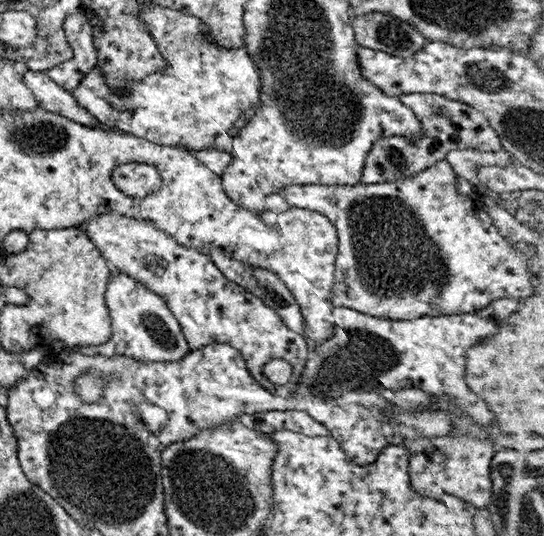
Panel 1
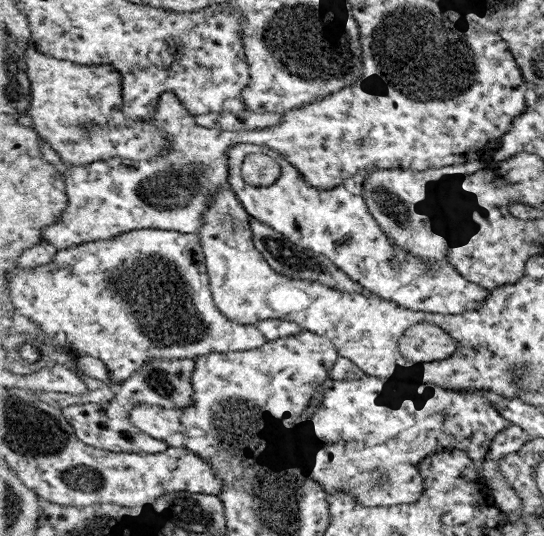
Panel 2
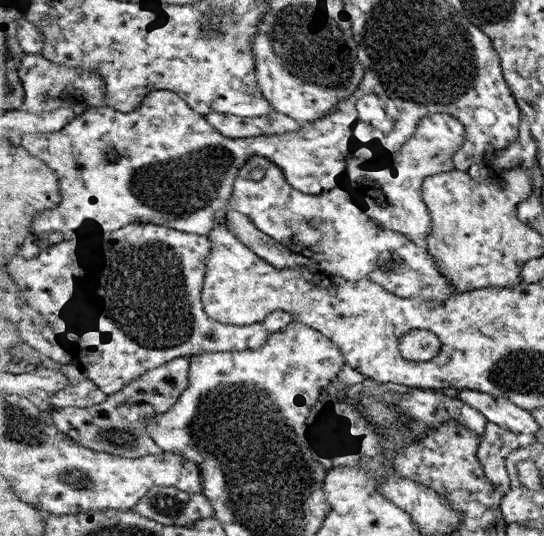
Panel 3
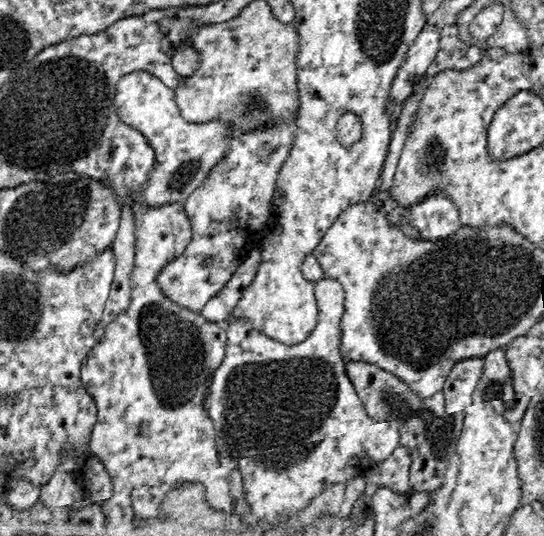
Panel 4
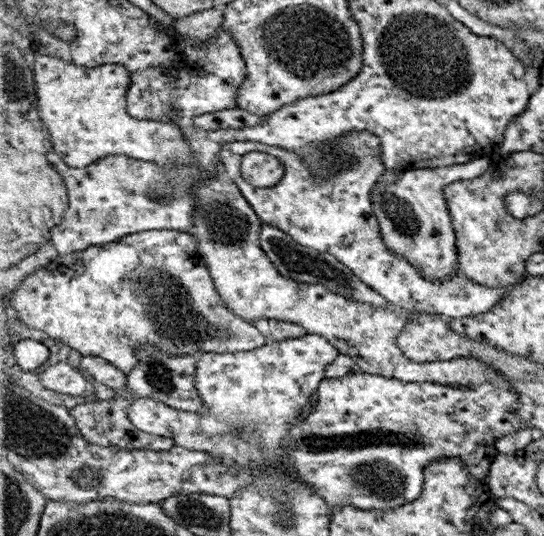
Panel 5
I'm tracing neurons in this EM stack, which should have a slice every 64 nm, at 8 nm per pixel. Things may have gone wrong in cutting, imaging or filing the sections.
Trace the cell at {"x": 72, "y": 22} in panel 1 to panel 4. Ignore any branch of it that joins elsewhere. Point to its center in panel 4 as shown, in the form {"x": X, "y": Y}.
{"x": 453, "y": 53}

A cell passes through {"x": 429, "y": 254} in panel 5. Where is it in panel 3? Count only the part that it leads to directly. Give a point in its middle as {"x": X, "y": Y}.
{"x": 391, "y": 189}

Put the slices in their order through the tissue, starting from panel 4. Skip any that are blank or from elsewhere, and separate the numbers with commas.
4, 3, 1, 2, 5

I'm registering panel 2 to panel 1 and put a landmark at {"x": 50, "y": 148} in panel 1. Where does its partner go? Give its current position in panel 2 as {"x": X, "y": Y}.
{"x": 512, "y": 365}

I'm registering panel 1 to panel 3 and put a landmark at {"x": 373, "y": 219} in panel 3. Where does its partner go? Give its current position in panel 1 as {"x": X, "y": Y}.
{"x": 169, "y": 310}

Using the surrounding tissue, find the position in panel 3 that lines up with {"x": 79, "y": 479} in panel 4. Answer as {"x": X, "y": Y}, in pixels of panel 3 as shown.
{"x": 53, "y": 96}

